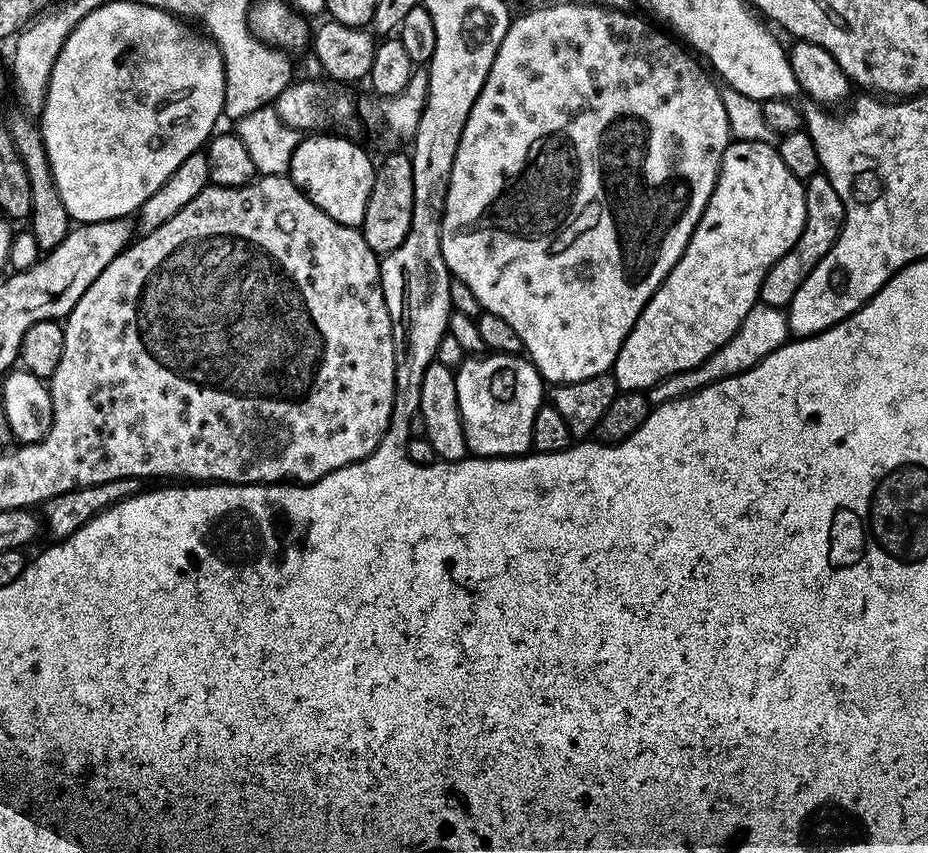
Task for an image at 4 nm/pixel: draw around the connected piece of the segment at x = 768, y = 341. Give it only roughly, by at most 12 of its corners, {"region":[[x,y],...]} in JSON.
{"region":[[758,302],[710,358],[647,389],[652,406],[750,370],[785,343],[785,313]]}

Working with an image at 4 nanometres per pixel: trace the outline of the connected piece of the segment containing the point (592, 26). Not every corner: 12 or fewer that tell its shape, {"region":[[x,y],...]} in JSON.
{"region":[[631,11],[515,17],[442,258],[552,386],[613,371],[730,143]]}

